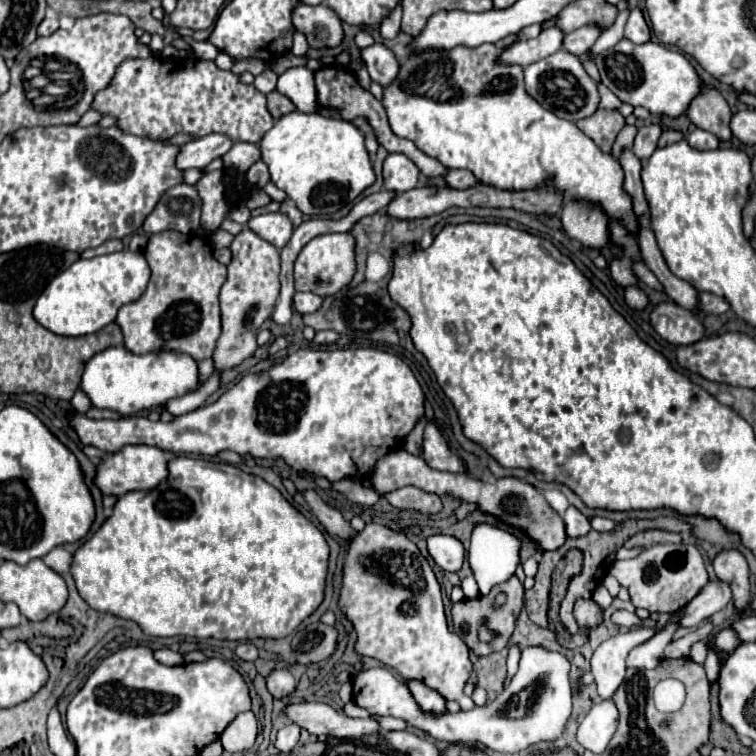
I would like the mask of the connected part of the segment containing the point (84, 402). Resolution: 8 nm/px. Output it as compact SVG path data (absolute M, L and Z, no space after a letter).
M77 390L77 392L73 394L73 398L71 398L69 404L71 404L73 410L79 412L79 414L85 414L85 412L91 408L91 402L89 402L89 398L83 394L83 390Z

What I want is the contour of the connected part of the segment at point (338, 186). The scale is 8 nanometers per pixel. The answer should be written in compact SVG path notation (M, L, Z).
M291 112L275 120L273 128L261 140L261 158L269 166L271 182L281 188L307 216L331 216L343 206L355 202L355 198L375 182L375 172L363 142L363 134L347 120L325 118L317 112Z

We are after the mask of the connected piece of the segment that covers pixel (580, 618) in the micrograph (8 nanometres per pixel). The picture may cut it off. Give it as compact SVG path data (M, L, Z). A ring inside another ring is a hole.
M577 600L575 602L575 618L577 618L577 624L581 630L593 630L597 624L601 624L603 620L603 612L601 608L591 600Z

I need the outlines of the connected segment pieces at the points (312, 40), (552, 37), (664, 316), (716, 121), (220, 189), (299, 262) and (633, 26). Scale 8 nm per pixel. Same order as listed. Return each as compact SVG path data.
M299 4L293 10L295 28L305 34L311 48L335 48L343 42L341 18L325 4Z
M545 28L537 38L533 40L519 40L507 48L503 48L497 54L497 62L505 66L529 66L533 62L539 62L551 54L555 54L561 48L563 32L557 28Z
M659 302L653 306L649 320L655 332L675 346L693 344L705 334L703 324L691 314L691 310L685 310L675 302Z
M705 86L703 94L699 94L689 110L687 110L689 120L711 134L715 134L721 142L729 142L733 138L729 122L731 122L731 108L725 102L725 98L711 86Z
M221 170L205 172L205 176L197 184L199 196L203 198L203 214L201 214L201 228L207 236L215 234L221 228L221 222L227 218L229 206L223 202L225 182Z
M351 232L345 234L321 234L307 242L295 260L295 290L313 292L321 298L333 296L343 290L355 276L355 238Z
M639 8L631 10L631 16L625 24L625 38L631 40L633 44L645 44L651 38L649 26L647 26L647 22L643 18L643 12Z

